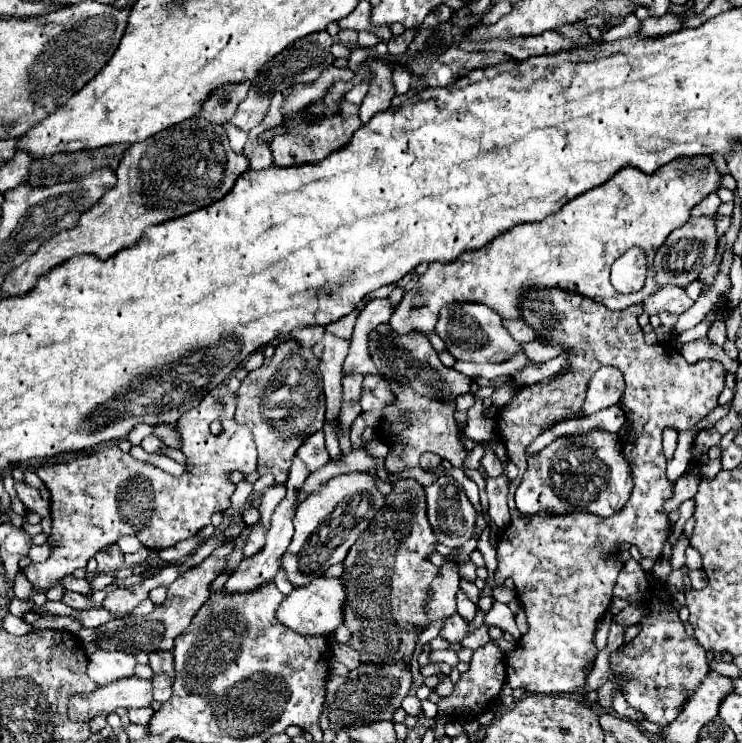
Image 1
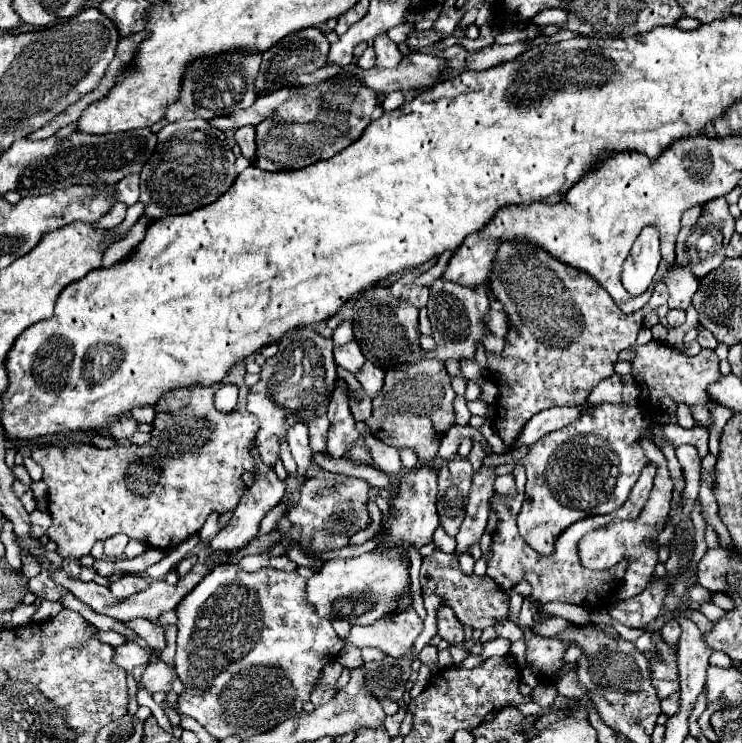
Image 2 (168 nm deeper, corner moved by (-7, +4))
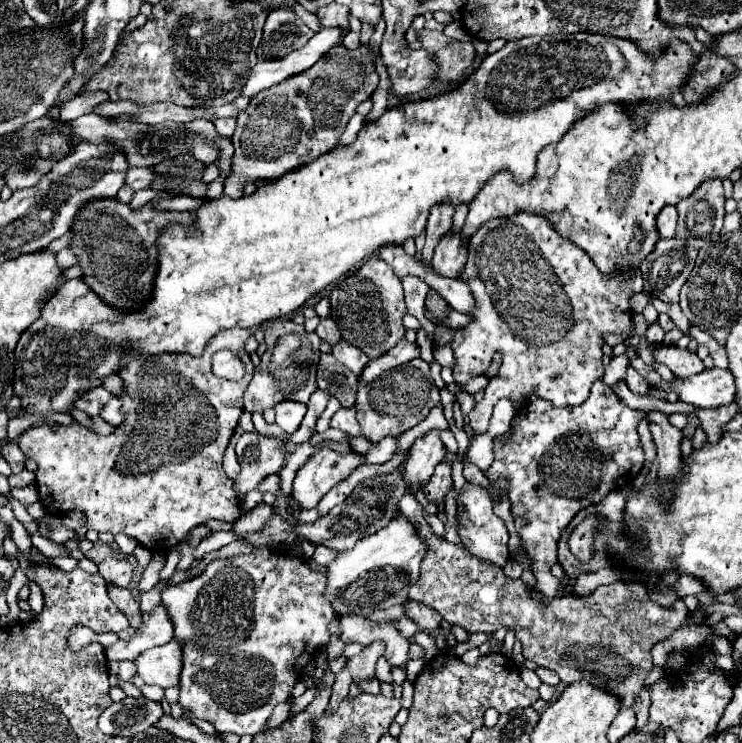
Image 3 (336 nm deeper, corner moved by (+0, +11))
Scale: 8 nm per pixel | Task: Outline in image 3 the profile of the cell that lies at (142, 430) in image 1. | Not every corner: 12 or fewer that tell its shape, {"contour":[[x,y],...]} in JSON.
{"contour":[[104,387],[82,393],[74,407],[98,415],[112,397]]}

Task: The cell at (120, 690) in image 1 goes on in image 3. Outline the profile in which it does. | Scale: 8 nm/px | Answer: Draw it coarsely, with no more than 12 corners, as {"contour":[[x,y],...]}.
{"contour":[[182,643],[140,653],[134,663],[148,685],[180,683]]}

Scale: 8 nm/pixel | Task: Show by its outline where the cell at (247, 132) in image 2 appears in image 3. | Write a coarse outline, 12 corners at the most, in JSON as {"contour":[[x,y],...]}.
{"contour":[[214,119],[214,125],[222,137],[232,137],[236,119]]}

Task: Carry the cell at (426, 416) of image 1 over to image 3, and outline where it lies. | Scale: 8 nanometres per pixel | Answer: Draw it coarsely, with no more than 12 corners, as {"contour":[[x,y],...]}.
{"contour":[[412,359],[360,385],[360,435],[380,441],[440,403],[430,367]]}

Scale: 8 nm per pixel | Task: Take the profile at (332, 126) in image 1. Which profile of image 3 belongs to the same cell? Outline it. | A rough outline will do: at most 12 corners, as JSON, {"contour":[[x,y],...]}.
{"contour":[[368,43],[258,93],[224,195],[332,151],[378,87]]}

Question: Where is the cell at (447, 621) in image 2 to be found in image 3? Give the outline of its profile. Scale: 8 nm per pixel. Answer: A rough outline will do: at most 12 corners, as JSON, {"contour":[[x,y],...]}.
{"contour":[[404,601],[404,613],[418,629],[436,629],[442,617],[422,603]]}

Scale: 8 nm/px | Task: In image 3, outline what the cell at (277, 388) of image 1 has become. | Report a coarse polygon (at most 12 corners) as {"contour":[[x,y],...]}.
{"contour":[[292,319],[266,327],[246,393],[248,413],[316,385],[320,337]]}

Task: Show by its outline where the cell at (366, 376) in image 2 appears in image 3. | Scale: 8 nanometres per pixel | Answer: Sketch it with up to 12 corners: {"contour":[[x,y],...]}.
{"contour":[[340,341],[332,355],[360,375],[368,363],[366,353]]}

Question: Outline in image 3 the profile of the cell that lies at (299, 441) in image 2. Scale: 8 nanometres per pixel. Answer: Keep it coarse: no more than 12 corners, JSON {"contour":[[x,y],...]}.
{"contour":[[298,401],[276,405],[276,425],[294,433],[306,413]]}

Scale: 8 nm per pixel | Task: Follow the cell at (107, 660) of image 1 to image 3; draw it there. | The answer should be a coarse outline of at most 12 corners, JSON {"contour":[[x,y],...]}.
{"contour":[[166,607],[142,613],[130,641],[106,647],[106,659],[134,661],[174,637]]}

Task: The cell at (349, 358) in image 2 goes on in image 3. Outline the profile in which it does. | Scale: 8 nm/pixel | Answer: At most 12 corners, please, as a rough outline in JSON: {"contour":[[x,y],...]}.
{"contour":[[330,317],[320,319],[316,335],[336,345],[340,341],[338,327]]}

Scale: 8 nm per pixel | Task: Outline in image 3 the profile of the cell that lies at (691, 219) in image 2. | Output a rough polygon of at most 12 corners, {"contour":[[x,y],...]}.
{"contour":[[662,207],[656,215],[660,239],[674,237],[676,207]]}

